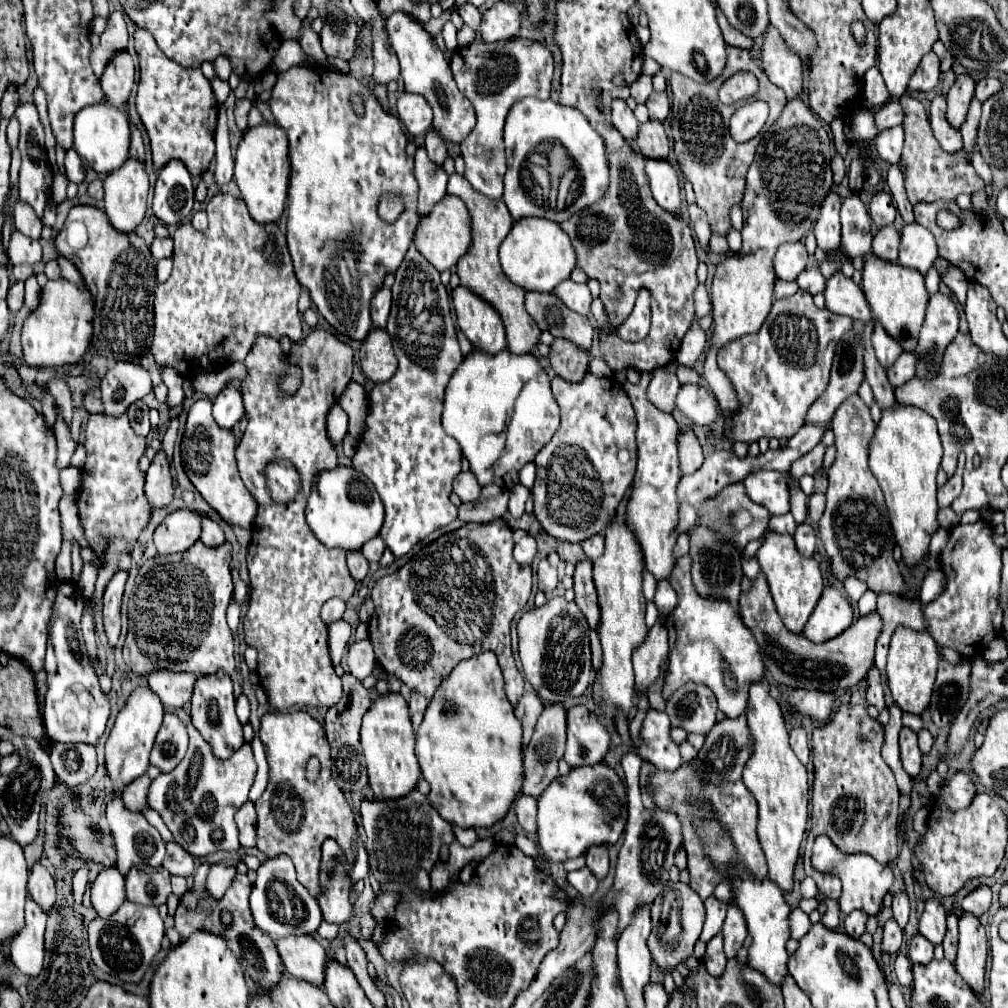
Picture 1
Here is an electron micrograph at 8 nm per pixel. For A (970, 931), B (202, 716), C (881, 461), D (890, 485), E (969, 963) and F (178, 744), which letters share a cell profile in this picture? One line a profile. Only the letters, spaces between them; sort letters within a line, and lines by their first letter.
A E
B
C D
F

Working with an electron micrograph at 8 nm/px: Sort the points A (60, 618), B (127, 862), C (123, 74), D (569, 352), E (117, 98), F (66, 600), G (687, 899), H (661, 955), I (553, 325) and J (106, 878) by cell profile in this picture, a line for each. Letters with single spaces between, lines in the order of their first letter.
A F
B
C E
D
G H
I
J

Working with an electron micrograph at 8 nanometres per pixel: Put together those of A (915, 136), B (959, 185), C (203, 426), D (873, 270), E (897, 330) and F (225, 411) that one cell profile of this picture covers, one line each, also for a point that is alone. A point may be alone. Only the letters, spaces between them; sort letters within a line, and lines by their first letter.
A B
C
D E
F

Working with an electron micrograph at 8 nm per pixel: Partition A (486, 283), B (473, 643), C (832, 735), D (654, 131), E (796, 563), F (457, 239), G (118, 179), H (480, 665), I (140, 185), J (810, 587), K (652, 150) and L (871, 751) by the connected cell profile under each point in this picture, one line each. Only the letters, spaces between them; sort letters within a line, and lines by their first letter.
A
B
C L
D K
E J
F
G I
H

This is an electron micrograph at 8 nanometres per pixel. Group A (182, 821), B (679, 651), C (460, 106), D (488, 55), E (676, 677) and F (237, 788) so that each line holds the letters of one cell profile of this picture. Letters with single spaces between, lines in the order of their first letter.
A F
B E
C
D

